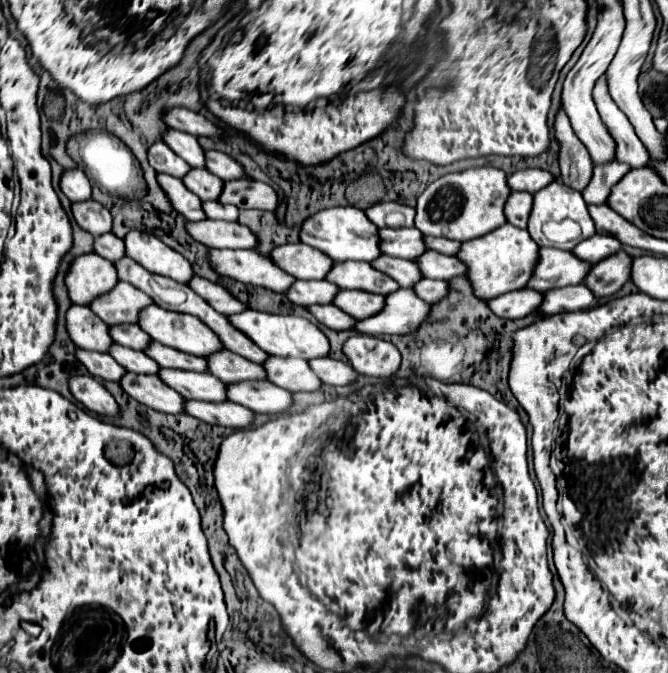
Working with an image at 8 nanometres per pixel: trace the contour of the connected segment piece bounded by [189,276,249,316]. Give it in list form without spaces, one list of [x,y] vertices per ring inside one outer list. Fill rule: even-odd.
[[[195,276],[193,284],[189,284],[201,298],[205,298],[217,312],[225,314],[225,316],[233,316],[239,312],[245,312],[249,306],[245,302],[241,302],[239,298],[235,298],[225,286],[217,284],[217,282],[209,282],[205,278]]]

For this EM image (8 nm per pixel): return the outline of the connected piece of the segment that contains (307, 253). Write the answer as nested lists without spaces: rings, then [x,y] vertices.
[[[303,242],[279,246],[271,252],[271,258],[279,264],[279,268],[299,280],[323,280],[335,264],[329,256],[325,256],[325,252]]]

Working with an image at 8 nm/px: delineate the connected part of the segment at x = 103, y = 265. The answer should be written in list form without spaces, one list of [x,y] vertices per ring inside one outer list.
[[[95,252],[75,258],[65,278],[71,300],[81,306],[89,306],[97,296],[111,292],[117,282],[119,276],[113,262],[97,256]]]

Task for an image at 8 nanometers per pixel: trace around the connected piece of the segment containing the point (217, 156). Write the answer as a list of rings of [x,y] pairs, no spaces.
[[[207,150],[207,170],[223,180],[251,180],[251,176],[245,172],[243,164],[239,164],[235,158],[223,152]]]

